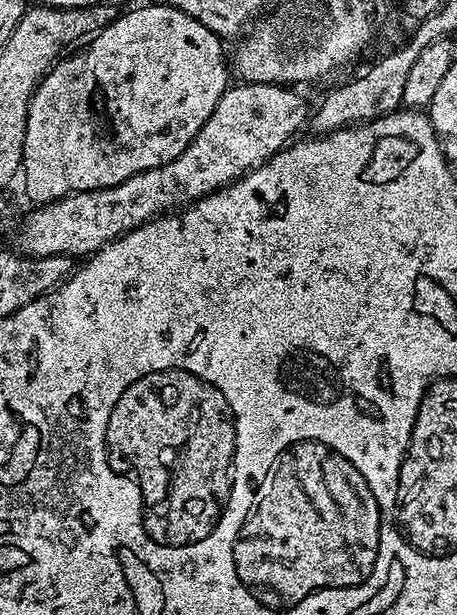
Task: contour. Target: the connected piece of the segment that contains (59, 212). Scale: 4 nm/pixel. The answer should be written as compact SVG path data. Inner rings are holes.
M239 82L238 87L234 86L227 86L220 101L216 101L216 109L212 109L212 117L208 117L208 121L204 121L200 133L196 133L196 137L192 137L188 149L184 149L184 153L180 153L180 157L168 161L162 167L148 169L144 173L136 173L120 185L91 191L77 191L75 195L65 195L63 199L43 203L30 209L34 211L27 213L26 220L23 221L22 228L18 231L17 250L21 254L35 255L36 257L89 256L91 253L99 251L105 243L110 243L126 232L144 225L149 219L156 219L159 215L181 209L193 200L203 199L204 196L228 186L229 183L235 183L249 171L255 171L261 163L267 163L275 153L287 146L299 134L297 131L307 122L306 99L298 92L301 90L295 89L293 86L281 83L243 82Z

